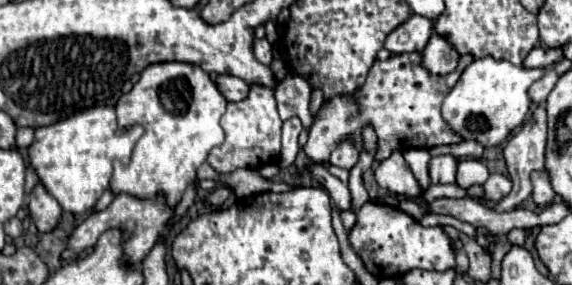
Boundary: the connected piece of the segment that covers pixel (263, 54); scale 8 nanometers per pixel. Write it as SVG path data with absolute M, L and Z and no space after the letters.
M256 39L254 45L252 45L252 49L254 49L256 59L258 59L260 63L270 65L270 61L272 61L272 47L270 47L270 43L268 43L266 39Z

